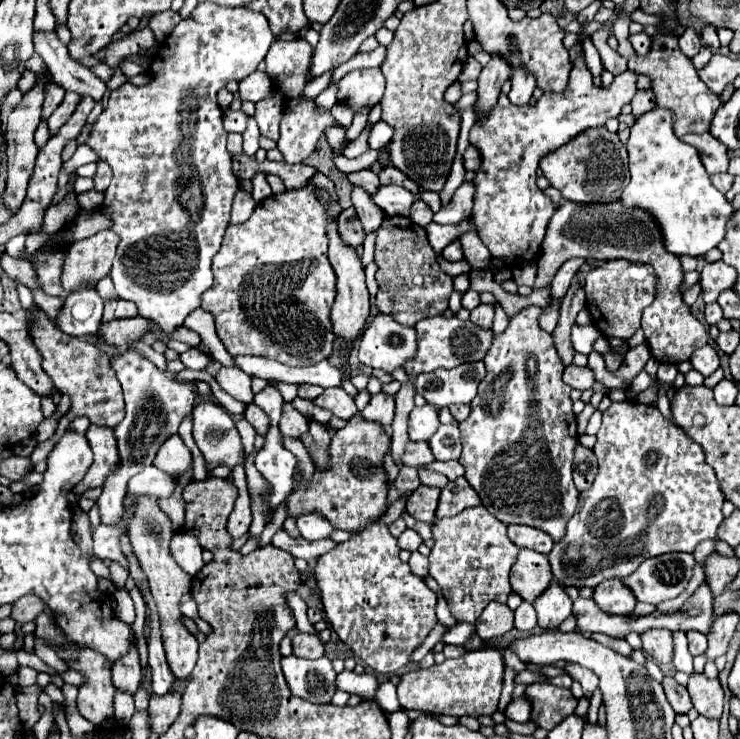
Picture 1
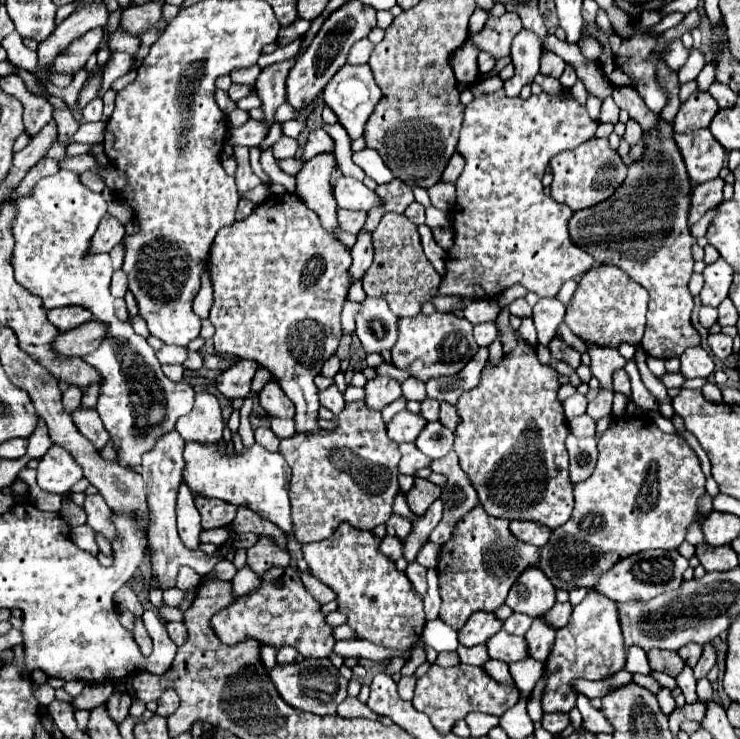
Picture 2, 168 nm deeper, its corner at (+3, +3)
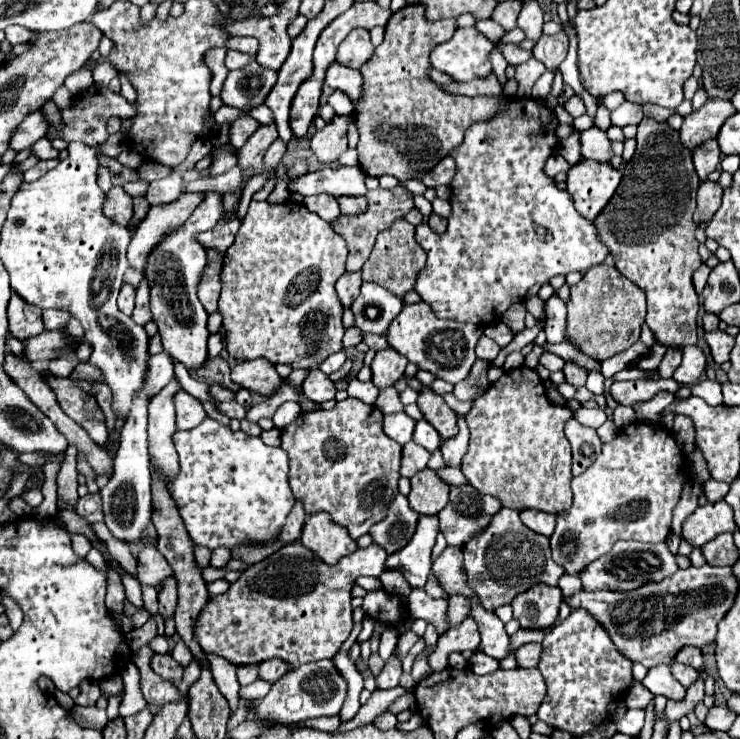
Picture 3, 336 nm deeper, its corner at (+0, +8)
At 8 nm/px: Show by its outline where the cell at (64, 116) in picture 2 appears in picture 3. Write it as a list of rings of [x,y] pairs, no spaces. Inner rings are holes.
[[[61,86],[55,94],[53,94],[53,102],[59,106],[59,110],[63,110],[63,108],[69,108],[71,106],[71,102],[75,100],[75,96],[65,88],[65,86]]]

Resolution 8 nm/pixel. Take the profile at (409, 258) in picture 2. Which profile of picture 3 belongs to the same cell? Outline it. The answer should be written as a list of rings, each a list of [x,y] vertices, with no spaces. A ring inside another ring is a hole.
[[[399,218],[391,228],[383,230],[377,236],[371,256],[363,264],[361,272],[363,272],[365,282],[375,282],[375,284],[383,286],[385,290],[389,290],[393,296],[403,298],[409,290],[415,288],[417,276],[425,268],[425,262],[427,262],[427,254],[415,240],[415,226],[411,226],[405,218]]]

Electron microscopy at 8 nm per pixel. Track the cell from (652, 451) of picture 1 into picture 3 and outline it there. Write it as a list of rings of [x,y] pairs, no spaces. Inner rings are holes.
[[[634,422],[624,427],[617,438],[603,444],[603,452],[587,472],[573,478],[573,506],[567,514],[557,516],[555,532],[551,534],[553,560],[565,568],[565,574],[579,576],[593,560],[605,556],[617,540],[639,540],[639,542],[667,542],[671,534],[673,508],[681,500],[683,488],[691,482],[689,464],[677,446],[675,438],[665,430],[661,422],[655,424]]]

